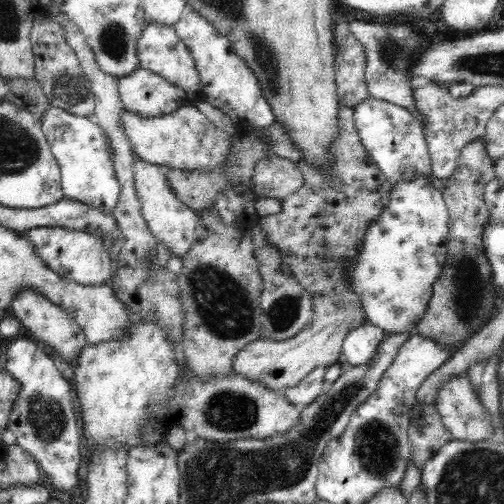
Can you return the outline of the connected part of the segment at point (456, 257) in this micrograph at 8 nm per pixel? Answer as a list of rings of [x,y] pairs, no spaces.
[[[483,139],[469,142],[461,150],[456,168],[450,178],[446,178],[442,196],[450,215],[450,231],[447,241],[446,261],[442,274],[436,279],[432,298],[426,307],[424,316],[416,324],[415,332],[426,338],[434,339],[438,345],[452,345],[460,348],[467,340],[470,340],[478,332],[486,321],[490,320],[492,312],[496,310],[496,293],[492,289],[492,268],[484,255],[483,233],[489,221],[489,210],[484,200],[486,184],[496,179],[495,161],[486,152]]]

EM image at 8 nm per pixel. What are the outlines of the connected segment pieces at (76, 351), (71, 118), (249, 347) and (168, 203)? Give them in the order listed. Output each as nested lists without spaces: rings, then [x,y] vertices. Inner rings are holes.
[[[22,288],[14,298],[9,307],[13,315],[32,332],[34,338],[38,338],[40,342],[44,342],[48,346],[48,350],[54,350],[60,354],[62,358],[73,364],[76,363],[80,356],[85,341],[84,331],[74,322],[74,319],[60,309],[56,304],[47,300],[40,292],[31,290],[30,288]]]
[[[50,104],[44,109],[38,121],[47,138],[51,153],[58,161],[65,197],[112,213],[118,202],[121,188],[112,157],[107,151],[105,134],[100,126],[86,115],[74,115]]]
[[[340,105],[337,118],[337,135],[332,139],[329,150],[331,157],[329,165],[323,170],[316,169],[312,163],[308,163],[302,155],[302,151],[292,143],[288,129],[274,121],[272,126],[257,129],[258,137],[268,137],[270,152],[282,158],[287,158],[296,163],[298,170],[304,177],[304,184],[290,196],[286,196],[282,203],[282,212],[270,216],[261,217],[260,229],[264,231],[268,241],[280,250],[282,263],[291,269],[292,275],[310,294],[314,318],[308,322],[296,336],[286,340],[274,341],[260,338],[249,342],[236,354],[233,364],[233,372],[240,374],[250,381],[260,381],[266,388],[282,391],[288,387],[296,386],[306,375],[312,373],[314,368],[324,366],[328,368],[336,365],[342,351],[342,343],[349,330],[363,325],[367,316],[362,310],[358,295],[350,293],[350,285],[347,284],[346,268],[356,260],[358,249],[364,244],[364,234],[368,230],[368,223],[379,218],[381,210],[388,204],[389,192],[393,182],[384,176],[372,157],[366,152],[355,129],[353,109]]]
[[[134,154],[133,177],[136,196],[140,199],[140,210],[152,231],[152,235],[170,249],[174,257],[184,258],[188,249],[196,242],[196,226],[199,221],[198,212],[187,207],[172,191],[164,172],[165,168],[140,159]]]

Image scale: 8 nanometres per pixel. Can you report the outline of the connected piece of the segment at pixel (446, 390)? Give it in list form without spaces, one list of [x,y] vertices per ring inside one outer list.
[[[454,375],[444,382],[437,392],[434,405],[443,425],[454,440],[476,442],[495,439],[491,418],[481,407],[467,375]]]

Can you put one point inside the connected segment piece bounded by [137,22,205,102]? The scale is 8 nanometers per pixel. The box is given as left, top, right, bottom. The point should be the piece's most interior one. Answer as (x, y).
(159, 49)

